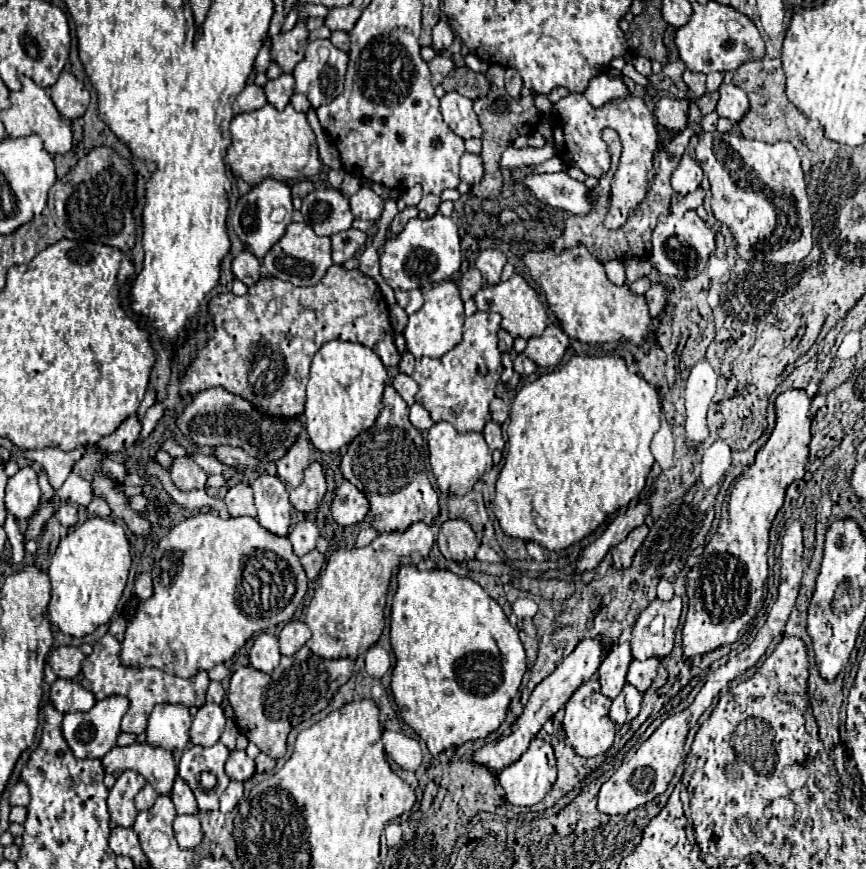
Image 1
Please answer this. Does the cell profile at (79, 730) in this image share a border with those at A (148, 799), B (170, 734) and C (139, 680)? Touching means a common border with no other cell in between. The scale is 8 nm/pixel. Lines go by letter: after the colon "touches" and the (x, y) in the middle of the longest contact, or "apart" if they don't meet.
A: apart
B: apart
C: touches (127, 708)

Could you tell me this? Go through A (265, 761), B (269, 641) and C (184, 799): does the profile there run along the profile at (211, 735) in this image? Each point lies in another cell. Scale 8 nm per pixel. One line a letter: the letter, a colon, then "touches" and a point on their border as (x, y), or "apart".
A: apart
B: apart
C: apart

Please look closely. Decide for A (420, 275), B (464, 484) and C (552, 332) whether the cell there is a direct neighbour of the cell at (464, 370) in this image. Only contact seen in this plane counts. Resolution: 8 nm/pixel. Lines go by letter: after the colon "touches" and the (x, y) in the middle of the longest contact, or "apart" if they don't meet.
A: apart
B: touches (455, 429)
C: apart

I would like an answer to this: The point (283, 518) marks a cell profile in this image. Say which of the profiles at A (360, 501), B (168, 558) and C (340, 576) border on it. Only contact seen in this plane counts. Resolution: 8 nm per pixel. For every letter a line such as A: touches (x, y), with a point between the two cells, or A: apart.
A: apart
B: touches (268, 529)
C: apart

